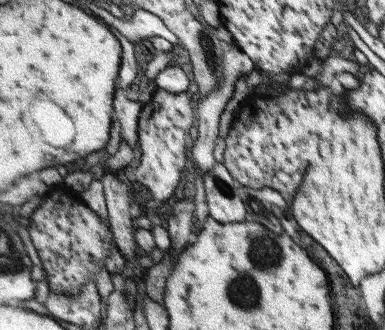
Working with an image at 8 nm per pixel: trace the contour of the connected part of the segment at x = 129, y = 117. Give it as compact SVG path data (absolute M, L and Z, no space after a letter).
M125 90L118 91L119 99L115 103L115 117L119 117L119 121L121 121L121 139L123 139L123 143L127 143L131 147L137 147L138 123L144 103L139 99L137 101L131 100L125 94Z

